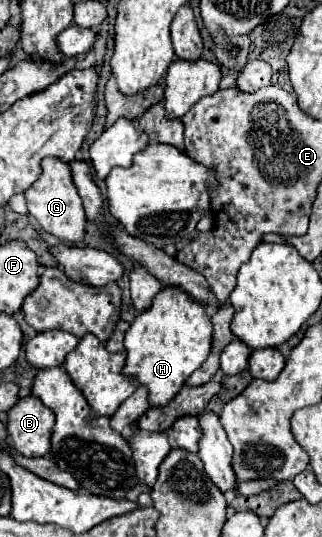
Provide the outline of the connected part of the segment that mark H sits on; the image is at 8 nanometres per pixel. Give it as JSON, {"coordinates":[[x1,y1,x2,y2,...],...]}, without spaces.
{"coordinates":[[136,265,128,273,128,277,130,277,130,293,134,307,142,313,136,315,134,323,126,331,124,347,128,359,124,373,136,377,140,385,148,387,150,403,162,407,180,391,186,379,208,359,212,347,212,331,214,331,212,319,206,313,204,305,196,303,180,287,174,285,162,287,162,283,146,267]]}

